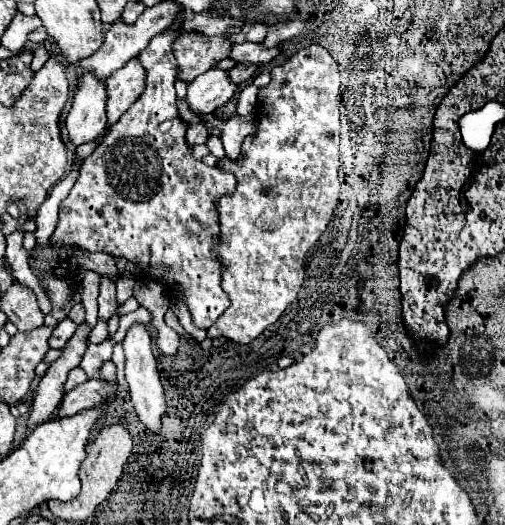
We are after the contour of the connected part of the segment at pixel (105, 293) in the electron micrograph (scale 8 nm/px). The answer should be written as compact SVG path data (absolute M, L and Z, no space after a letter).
M103 276L101 278L101 286L99 286L99 316L109 320L113 316L115 308L117 308L115 280L111 280L109 276Z

